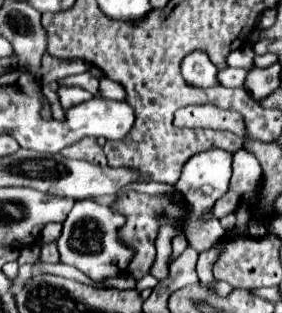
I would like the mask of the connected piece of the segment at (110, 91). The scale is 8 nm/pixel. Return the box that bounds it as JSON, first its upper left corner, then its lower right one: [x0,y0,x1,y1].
[100,79,126,99]

